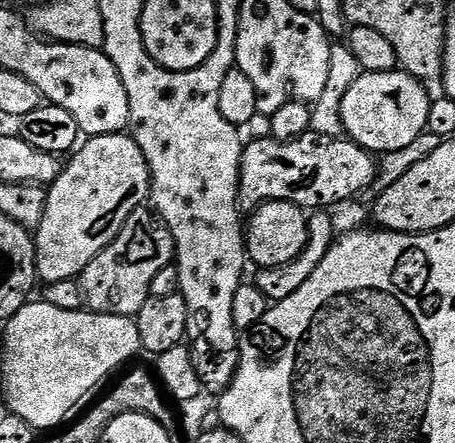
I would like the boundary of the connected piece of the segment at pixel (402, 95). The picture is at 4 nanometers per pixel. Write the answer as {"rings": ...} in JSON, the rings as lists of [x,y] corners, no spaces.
{"rings":[[[402,69],[389,73],[362,72],[353,81],[341,103],[341,121],[344,123],[346,138],[380,156],[413,146],[425,135],[429,121],[432,96],[427,95],[423,87],[426,86],[420,80]]]}

